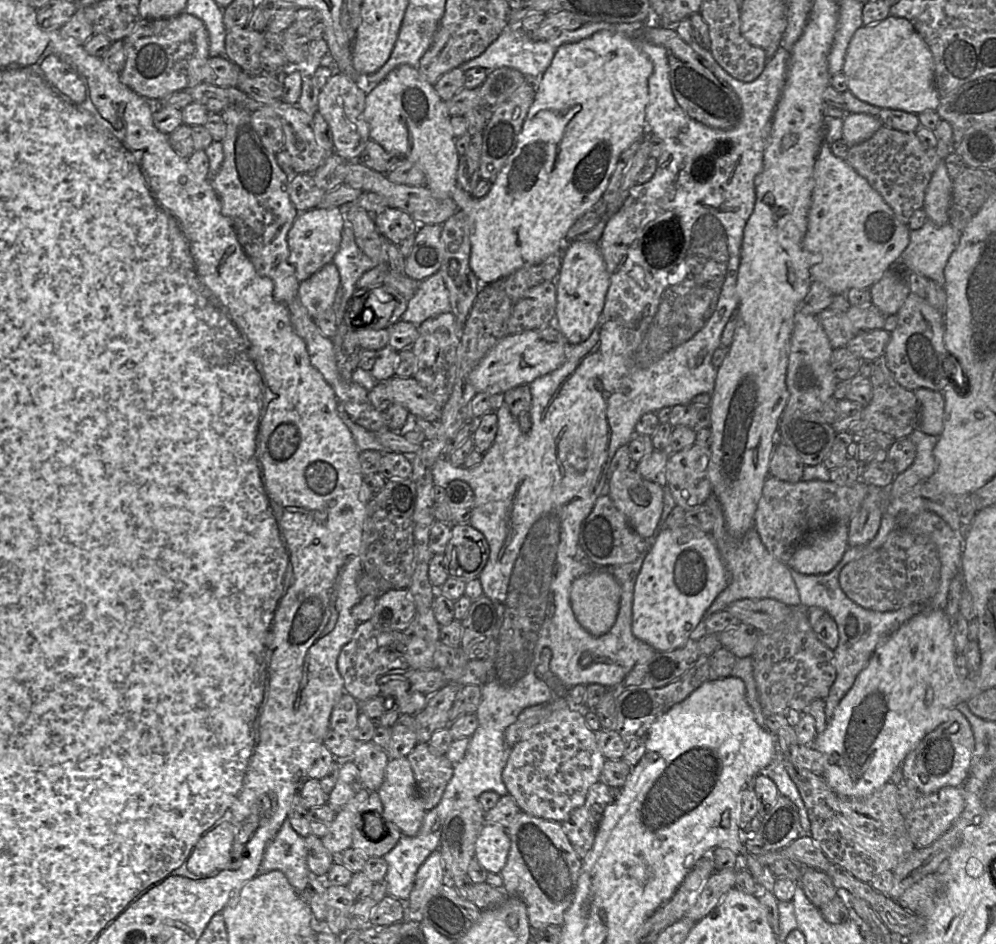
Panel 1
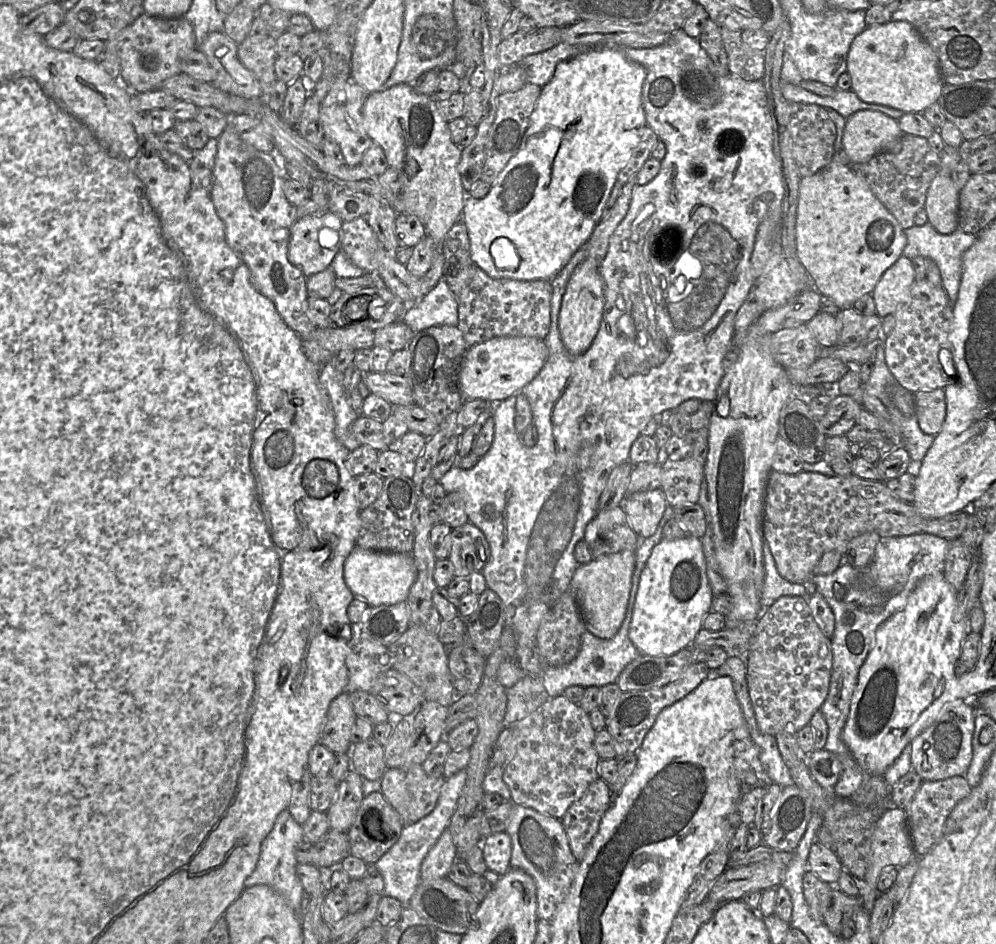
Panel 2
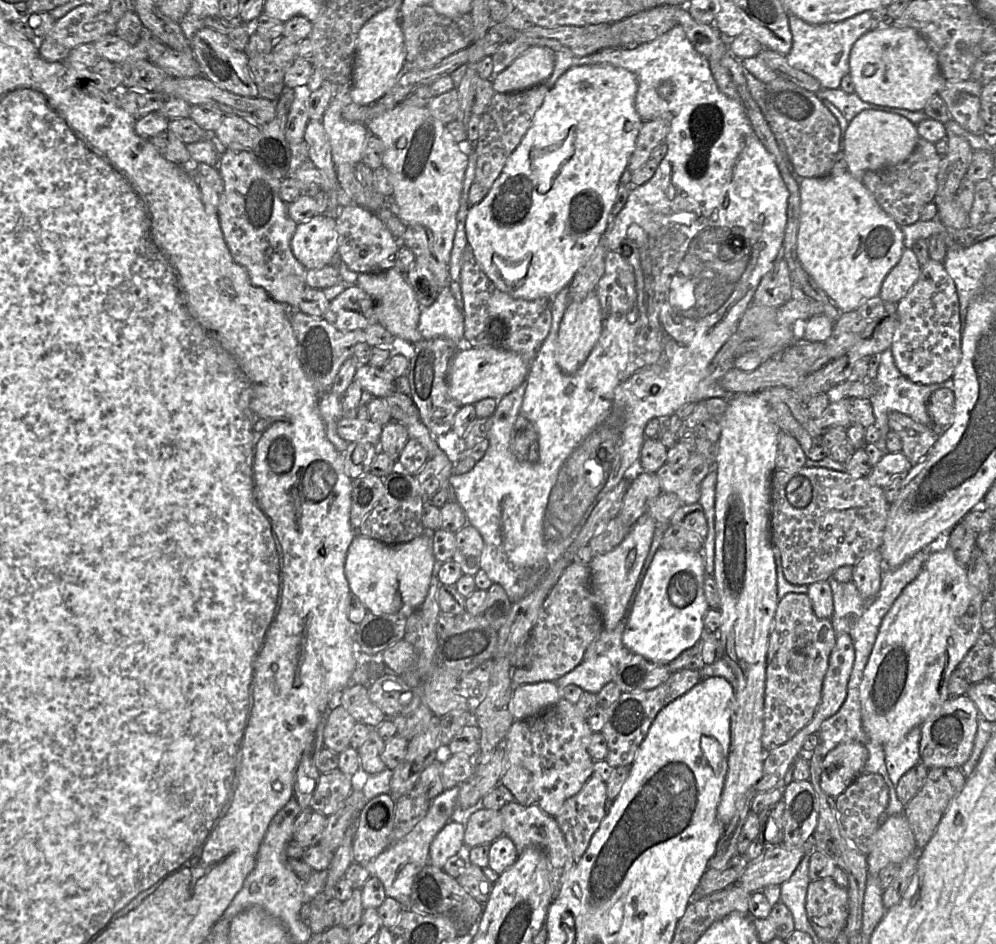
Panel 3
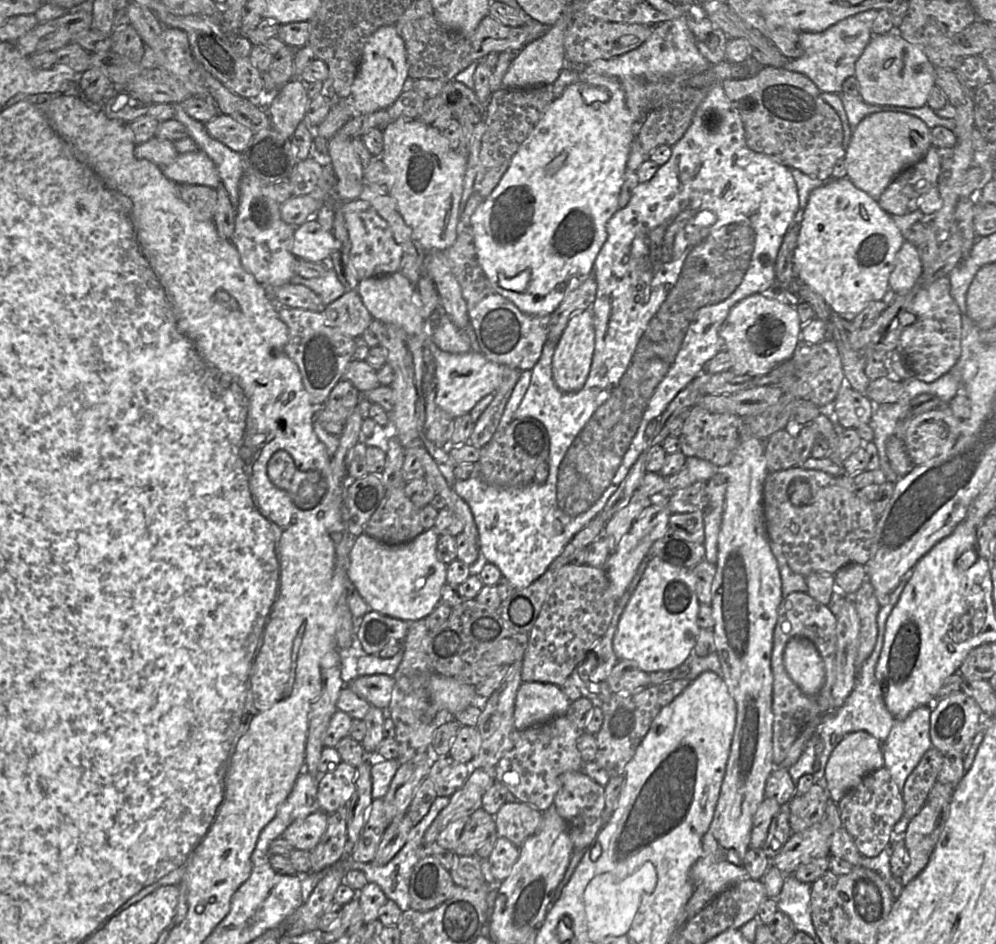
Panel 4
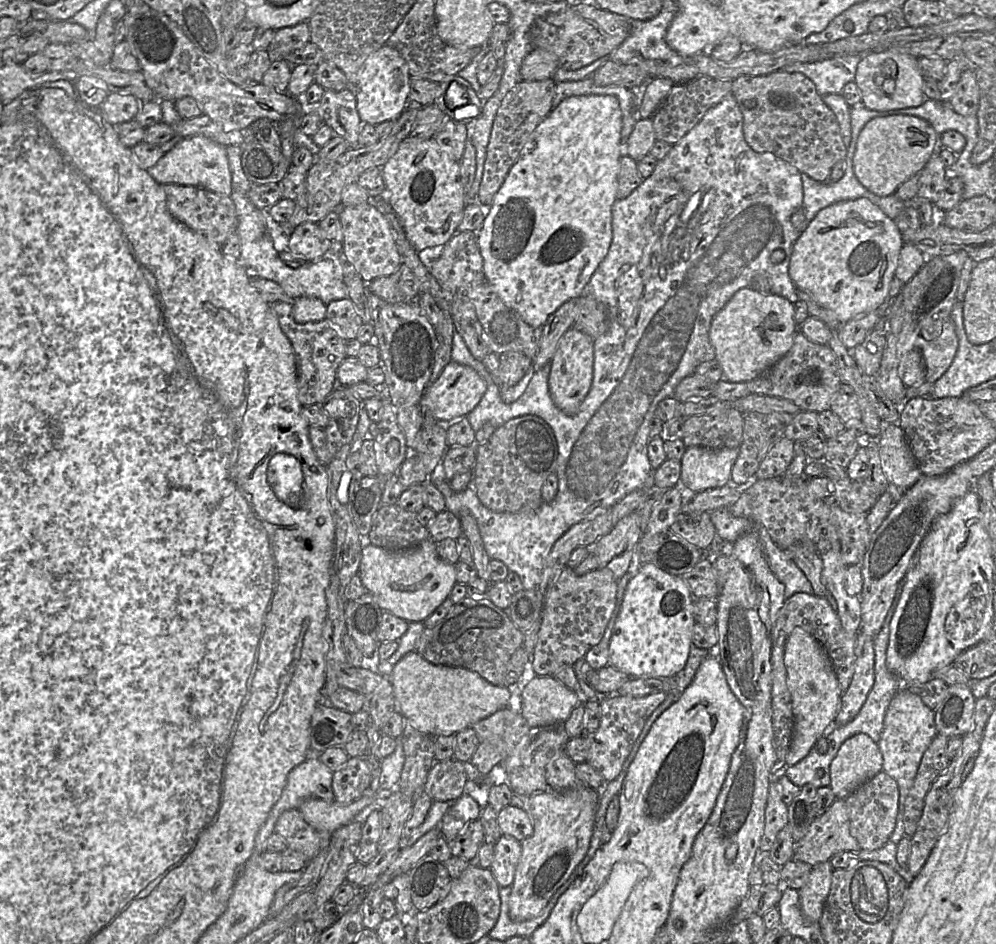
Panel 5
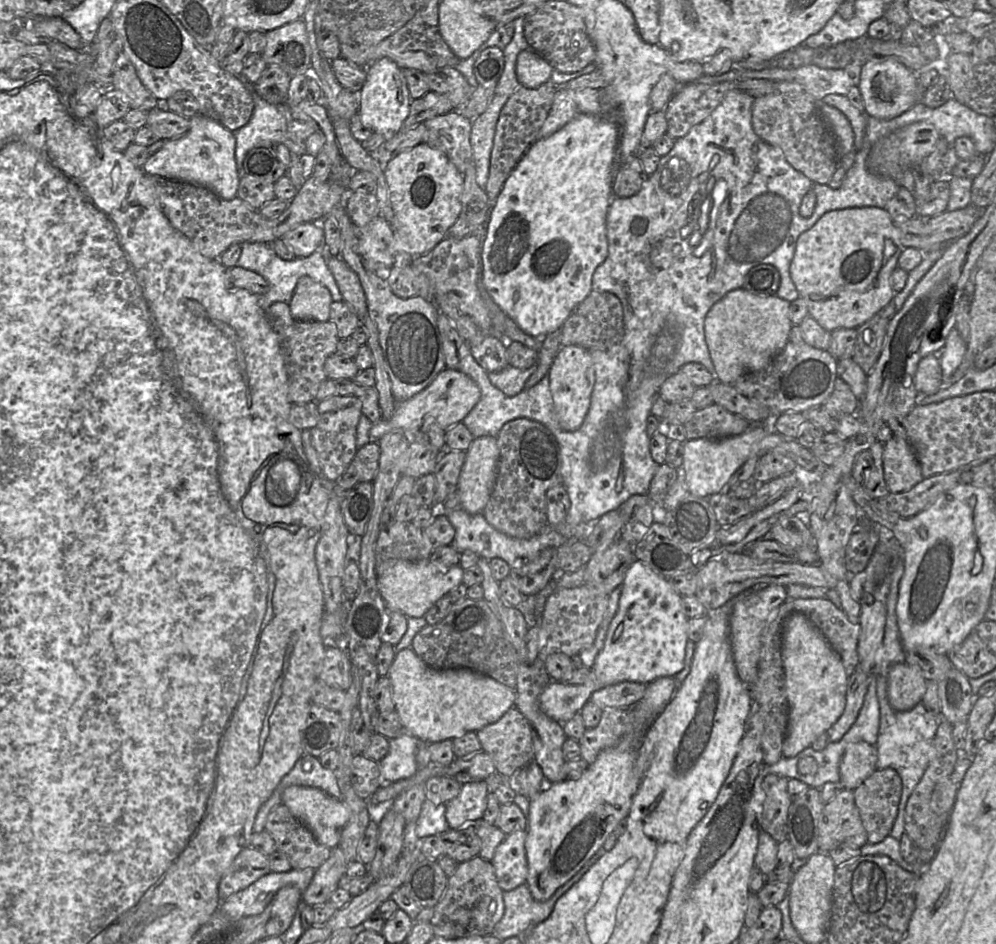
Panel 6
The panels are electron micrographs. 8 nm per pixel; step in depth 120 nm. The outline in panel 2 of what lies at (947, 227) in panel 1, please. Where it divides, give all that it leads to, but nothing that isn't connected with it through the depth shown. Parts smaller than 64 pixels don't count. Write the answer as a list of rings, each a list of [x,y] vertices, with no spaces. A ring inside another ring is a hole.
[[[928,221],[921,226],[914,225],[903,230],[905,230],[904,234],[906,235],[907,243],[902,255],[909,259],[913,259],[916,256],[932,259],[939,268],[942,287],[953,305],[957,299],[962,275],[962,255],[975,242],[976,235],[965,233],[958,228],[950,234],[941,234]]]

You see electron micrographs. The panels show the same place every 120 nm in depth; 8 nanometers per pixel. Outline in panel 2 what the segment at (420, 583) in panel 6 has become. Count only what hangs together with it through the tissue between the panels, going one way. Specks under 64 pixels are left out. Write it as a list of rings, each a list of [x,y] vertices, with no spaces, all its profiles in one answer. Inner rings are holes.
[[[355,546],[344,563],[344,579],[347,586],[356,597],[364,599],[370,607],[406,601],[416,576],[412,553],[379,552]]]

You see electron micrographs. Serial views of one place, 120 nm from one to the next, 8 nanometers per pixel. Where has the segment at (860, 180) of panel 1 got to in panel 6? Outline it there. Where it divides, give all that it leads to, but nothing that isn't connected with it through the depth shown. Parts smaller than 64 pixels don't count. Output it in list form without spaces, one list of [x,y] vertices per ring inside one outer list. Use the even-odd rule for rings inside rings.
[[[865,206],[831,210],[824,213],[809,230],[803,232],[798,237],[794,256],[789,268],[790,276],[799,293],[799,298],[803,298],[806,302],[809,316],[814,318],[820,326],[829,332],[838,328],[857,328],[892,300],[893,289],[891,287],[891,274],[897,266],[898,258],[904,248],[900,241],[900,232],[886,209],[875,206]]]

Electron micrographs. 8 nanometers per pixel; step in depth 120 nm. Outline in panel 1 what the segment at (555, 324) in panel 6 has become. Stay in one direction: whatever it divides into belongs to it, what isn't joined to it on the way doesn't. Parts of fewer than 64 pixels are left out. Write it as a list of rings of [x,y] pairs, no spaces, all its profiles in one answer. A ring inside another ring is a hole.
[[[600,30],[589,38],[576,43],[563,44],[557,49],[551,64],[542,77],[539,78],[534,100],[524,120],[516,148],[497,174],[489,192],[482,198],[475,198],[457,184],[451,195],[458,209],[463,210],[469,219],[471,243],[469,265],[482,284],[494,282],[524,266],[540,263],[558,251],[559,247],[562,252],[565,252],[569,246],[569,241],[565,238],[569,228],[581,215],[590,210],[602,198],[621,153],[647,132],[648,79],[653,69],[652,61],[631,39],[609,30]]]

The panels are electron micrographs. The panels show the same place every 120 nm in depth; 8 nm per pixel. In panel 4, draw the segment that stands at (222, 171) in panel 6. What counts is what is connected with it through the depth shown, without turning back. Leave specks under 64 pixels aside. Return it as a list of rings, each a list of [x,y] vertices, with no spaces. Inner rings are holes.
[[[202,150],[179,154],[174,162],[162,167],[163,174],[176,183],[217,188],[221,179],[211,158]]]

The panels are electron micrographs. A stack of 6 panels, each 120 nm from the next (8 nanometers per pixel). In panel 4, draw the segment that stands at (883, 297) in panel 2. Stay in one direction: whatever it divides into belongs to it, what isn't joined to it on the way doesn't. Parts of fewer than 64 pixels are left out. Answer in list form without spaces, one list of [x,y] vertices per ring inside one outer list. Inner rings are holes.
[[[904,241],[896,253],[895,265],[888,278],[888,286],[896,294],[907,293],[921,275],[923,268],[917,247]]]

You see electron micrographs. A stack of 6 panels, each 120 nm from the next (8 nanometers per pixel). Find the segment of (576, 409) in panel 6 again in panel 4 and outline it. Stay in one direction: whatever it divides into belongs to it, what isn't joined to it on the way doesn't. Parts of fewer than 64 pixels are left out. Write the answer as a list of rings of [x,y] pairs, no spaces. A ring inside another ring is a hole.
[[[585,310],[573,316],[557,342],[552,359],[552,378],[559,390],[565,393],[580,391],[589,375],[595,349],[594,316]]]

